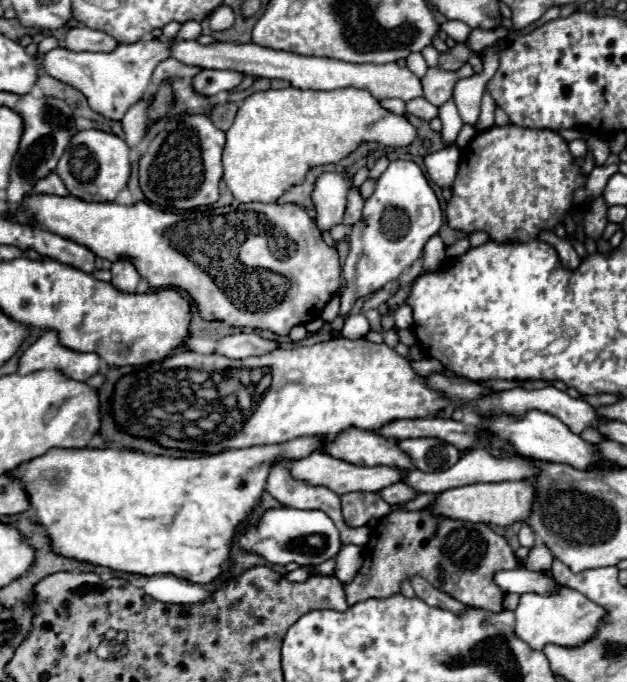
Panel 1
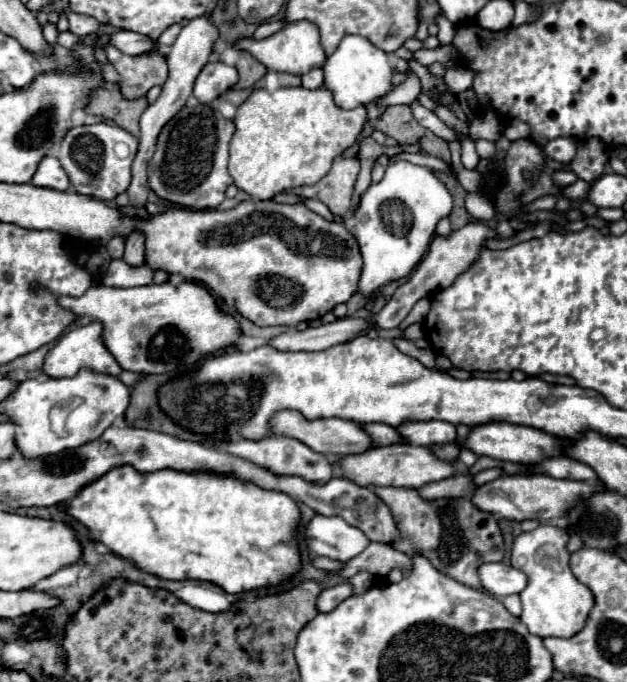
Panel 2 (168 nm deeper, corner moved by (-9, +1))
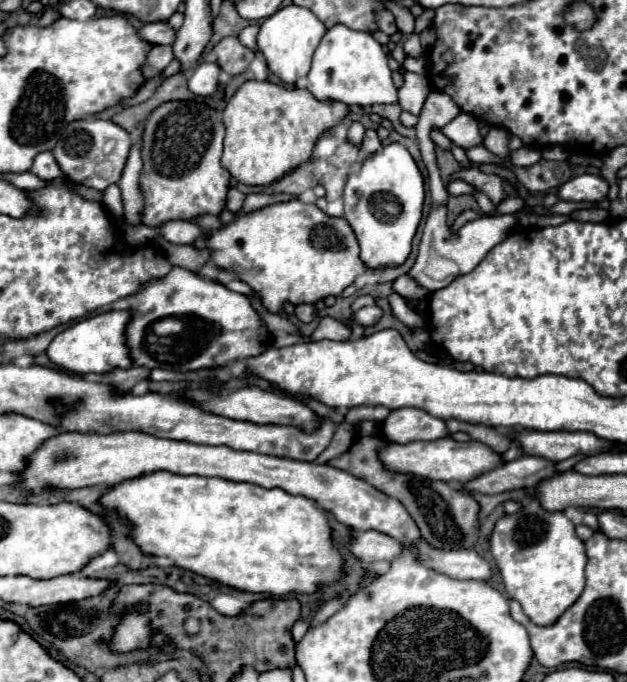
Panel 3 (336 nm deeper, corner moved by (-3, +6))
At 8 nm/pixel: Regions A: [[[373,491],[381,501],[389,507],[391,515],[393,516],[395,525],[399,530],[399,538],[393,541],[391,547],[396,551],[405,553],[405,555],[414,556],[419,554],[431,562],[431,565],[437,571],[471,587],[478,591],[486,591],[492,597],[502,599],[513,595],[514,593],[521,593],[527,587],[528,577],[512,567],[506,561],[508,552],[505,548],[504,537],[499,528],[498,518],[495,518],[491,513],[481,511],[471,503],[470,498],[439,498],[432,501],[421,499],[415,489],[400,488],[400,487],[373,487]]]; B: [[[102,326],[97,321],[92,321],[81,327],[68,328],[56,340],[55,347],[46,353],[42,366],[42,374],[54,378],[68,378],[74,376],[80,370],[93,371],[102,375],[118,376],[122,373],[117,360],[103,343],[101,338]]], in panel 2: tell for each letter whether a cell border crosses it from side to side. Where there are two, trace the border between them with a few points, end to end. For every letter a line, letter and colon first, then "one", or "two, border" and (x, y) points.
A: two, border (505, 561), (485, 562), (478, 569), (479, 581), (485, 590)
B: one

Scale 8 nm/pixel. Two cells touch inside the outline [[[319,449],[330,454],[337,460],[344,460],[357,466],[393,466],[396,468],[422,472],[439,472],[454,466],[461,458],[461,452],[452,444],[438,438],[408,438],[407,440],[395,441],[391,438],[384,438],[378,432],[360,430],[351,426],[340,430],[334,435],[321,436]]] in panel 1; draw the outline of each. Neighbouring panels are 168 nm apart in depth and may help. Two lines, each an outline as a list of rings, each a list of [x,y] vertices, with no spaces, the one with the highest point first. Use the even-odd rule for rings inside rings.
[[[351,426],[334,435],[321,436],[319,449],[337,460],[357,466],[393,466],[413,470],[414,464],[396,441],[378,432]]]
[[[408,438],[396,441],[396,444],[410,457],[414,469],[422,472],[447,470],[461,458],[461,452],[455,446],[438,438]]]

